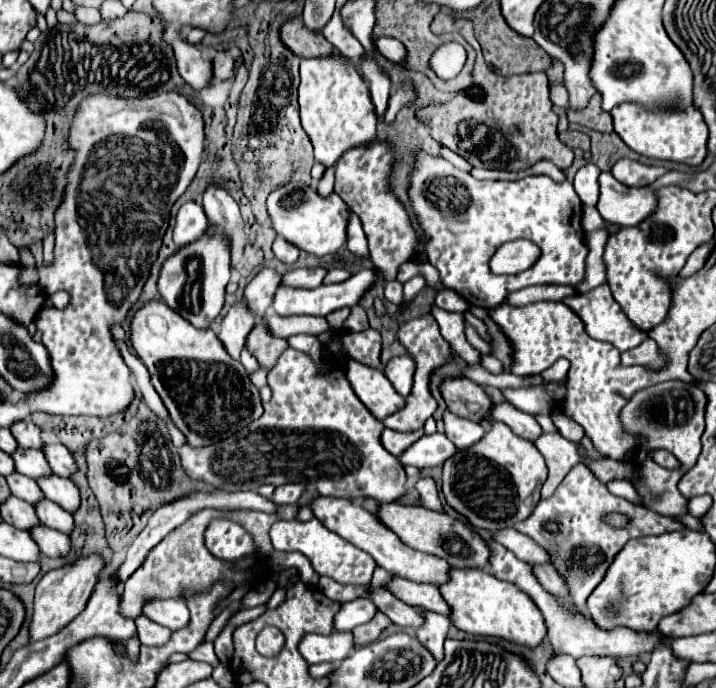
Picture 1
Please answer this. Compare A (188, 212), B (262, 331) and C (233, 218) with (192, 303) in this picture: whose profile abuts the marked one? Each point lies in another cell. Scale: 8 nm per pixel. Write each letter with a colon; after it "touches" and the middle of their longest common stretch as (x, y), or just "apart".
A: touches (193, 240)
B: apart
C: touches (227, 239)

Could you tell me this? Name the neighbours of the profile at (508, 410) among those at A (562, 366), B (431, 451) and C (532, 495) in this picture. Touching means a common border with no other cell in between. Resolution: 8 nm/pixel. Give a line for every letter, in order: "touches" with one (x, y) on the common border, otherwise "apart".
A: apart
B: apart
C: touches (512, 430)

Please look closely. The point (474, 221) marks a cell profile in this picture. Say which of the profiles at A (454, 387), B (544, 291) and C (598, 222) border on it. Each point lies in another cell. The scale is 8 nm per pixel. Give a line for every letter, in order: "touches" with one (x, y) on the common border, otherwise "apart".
A: apart
B: touches (540, 283)
C: touches (581, 220)

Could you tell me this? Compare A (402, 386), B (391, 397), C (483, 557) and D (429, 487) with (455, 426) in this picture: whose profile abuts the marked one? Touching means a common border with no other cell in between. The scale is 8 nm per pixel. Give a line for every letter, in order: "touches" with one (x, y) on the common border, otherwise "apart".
A: apart
B: apart
C: apart
D: apart

